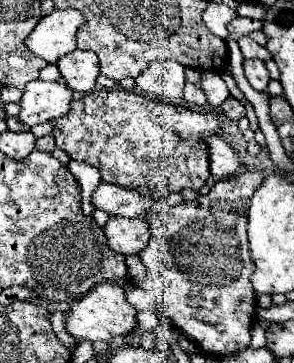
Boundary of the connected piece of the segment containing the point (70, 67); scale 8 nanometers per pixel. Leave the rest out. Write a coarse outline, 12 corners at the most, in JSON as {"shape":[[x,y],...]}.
{"shape":[[75,50],[57,62],[65,84],[91,92],[99,74],[95,52]]}

